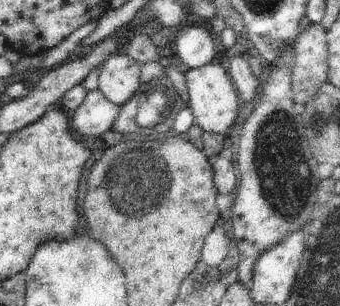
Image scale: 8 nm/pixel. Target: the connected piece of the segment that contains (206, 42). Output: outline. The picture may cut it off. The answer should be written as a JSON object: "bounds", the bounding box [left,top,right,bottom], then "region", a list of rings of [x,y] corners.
{"bounds":[173,25,217,70],"region":[[[181,25],[174,40],[173,50],[179,55],[184,70],[208,64],[217,53],[213,37],[202,26]]]}

